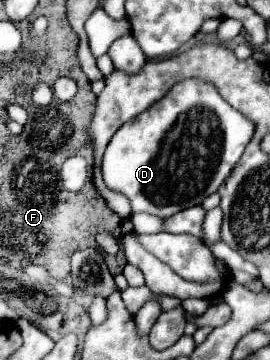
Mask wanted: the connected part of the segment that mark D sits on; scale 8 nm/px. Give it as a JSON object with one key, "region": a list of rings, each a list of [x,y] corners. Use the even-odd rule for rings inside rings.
{"region":[[[200,79],[180,81],[164,99],[160,99],[160,103],[154,103],[148,111],[140,113],[134,121],[128,121],[116,131],[102,159],[102,177],[108,189],[130,199],[134,213],[144,211],[150,215],[168,217],[182,209],[200,205],[208,195],[216,193],[238,163],[252,135],[254,123],[230,107],[210,83]]]}

